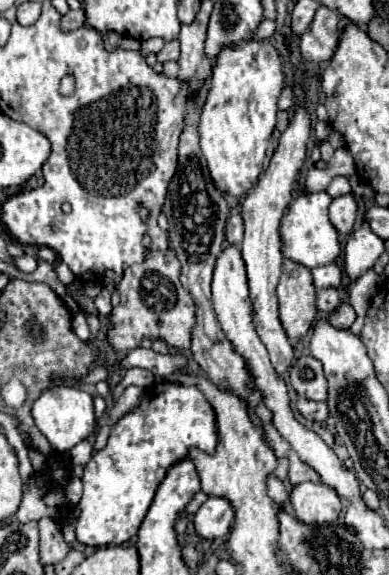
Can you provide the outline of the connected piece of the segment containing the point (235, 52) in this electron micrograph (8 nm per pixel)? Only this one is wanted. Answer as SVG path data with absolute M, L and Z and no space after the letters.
M260 40L224 48L212 68L212 88L200 114L200 150L208 162L216 188L230 196L244 196L256 186L266 146L276 124L278 96L284 86L280 58L274 46Z

